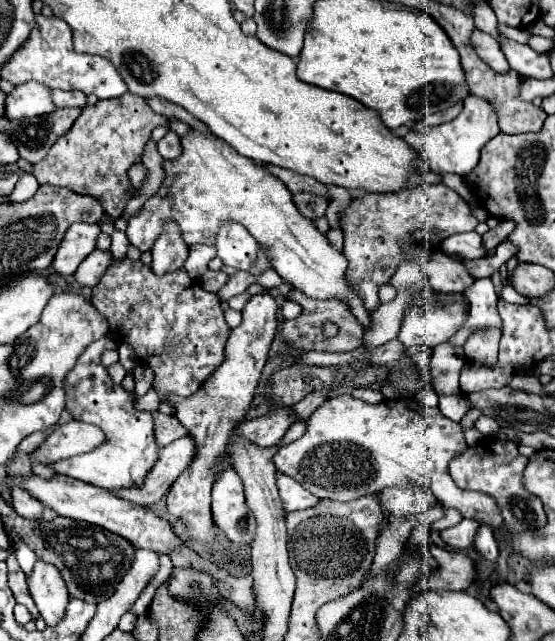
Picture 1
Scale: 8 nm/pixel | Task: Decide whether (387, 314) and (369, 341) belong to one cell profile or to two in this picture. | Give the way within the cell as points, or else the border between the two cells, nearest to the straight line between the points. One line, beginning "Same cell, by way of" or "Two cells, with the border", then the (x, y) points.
Same cell, by way of (384, 330)

